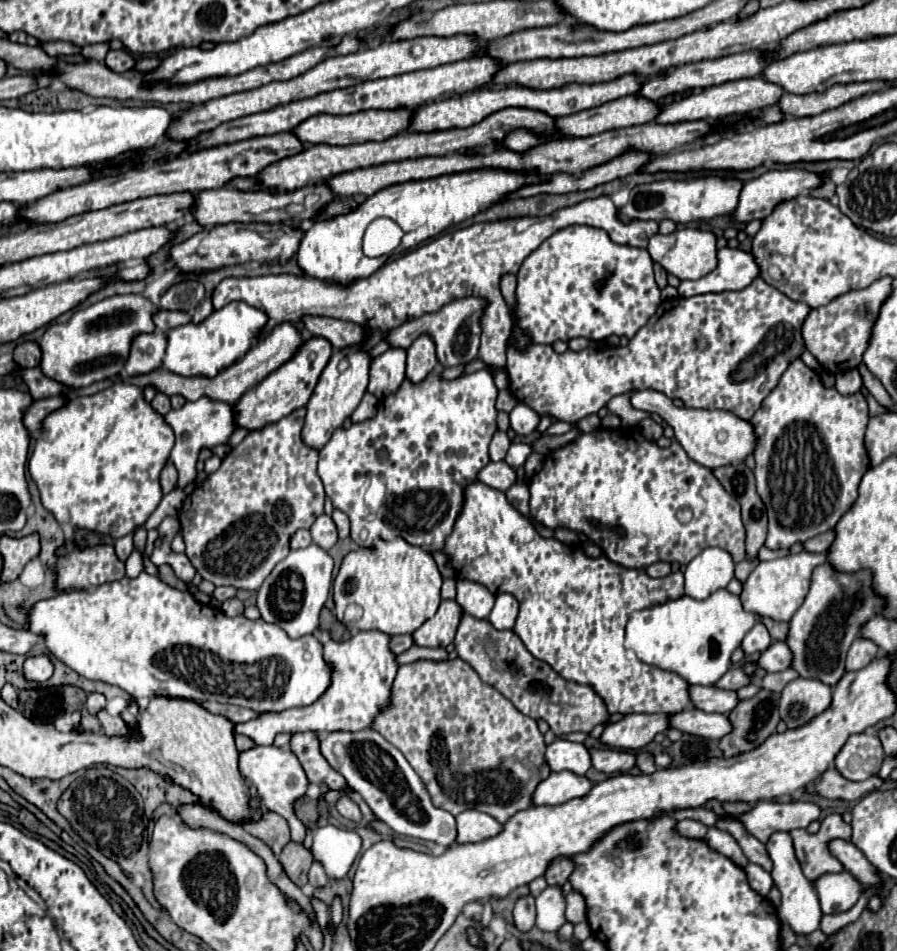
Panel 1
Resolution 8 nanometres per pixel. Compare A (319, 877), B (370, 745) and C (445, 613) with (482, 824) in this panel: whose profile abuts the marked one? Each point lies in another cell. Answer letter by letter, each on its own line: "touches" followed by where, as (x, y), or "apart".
A: apart
B: touches (456, 829)
C: apart

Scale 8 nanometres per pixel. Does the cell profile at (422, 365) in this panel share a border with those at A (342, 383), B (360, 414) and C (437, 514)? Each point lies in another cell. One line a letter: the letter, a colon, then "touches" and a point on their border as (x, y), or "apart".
A: apart
B: apart
C: touches (423, 379)

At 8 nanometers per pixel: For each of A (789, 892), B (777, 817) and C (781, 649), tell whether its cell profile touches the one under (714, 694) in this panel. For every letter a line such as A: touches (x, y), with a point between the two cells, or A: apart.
A: apart
B: apart
C: apart

